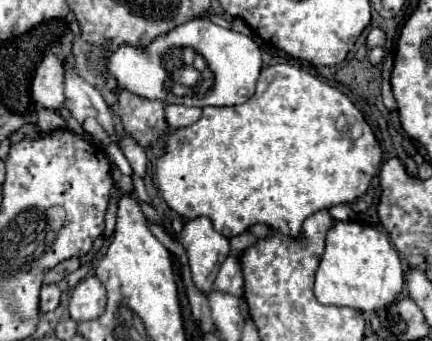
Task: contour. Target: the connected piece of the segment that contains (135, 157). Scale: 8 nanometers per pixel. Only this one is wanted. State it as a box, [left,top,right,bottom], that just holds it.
[120,136,146,178]

